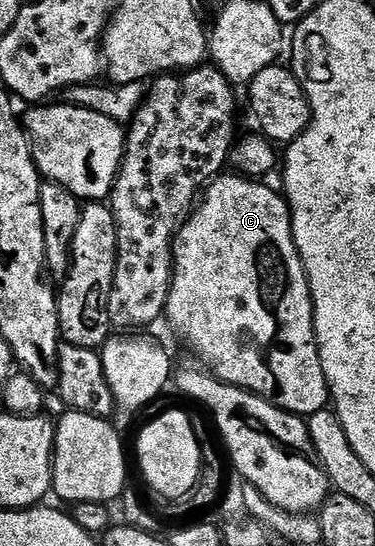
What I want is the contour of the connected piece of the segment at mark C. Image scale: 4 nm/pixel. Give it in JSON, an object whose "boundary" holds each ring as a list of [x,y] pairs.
{"boundary":[[[223,173],[218,177],[212,178],[211,182],[207,184],[205,190],[202,192],[201,198],[194,204],[193,210],[188,214],[182,227],[175,232],[175,238],[173,240],[173,274],[171,277],[171,288],[169,289],[169,295],[167,297],[167,310],[165,312],[166,322],[171,322],[172,329],[175,330],[177,334],[183,335],[184,341],[187,342],[188,349],[200,359],[198,362],[202,364],[210,374],[214,375],[216,379],[221,380],[222,383],[231,383],[234,387],[239,387],[243,391],[251,391],[255,395],[270,397],[272,405],[280,407],[282,411],[289,411],[293,415],[298,415],[300,417],[316,415],[317,412],[324,410],[324,408],[328,406],[331,398],[331,390],[327,387],[327,382],[325,381],[325,369],[321,369],[321,357],[317,349],[317,341],[315,340],[315,318],[313,317],[311,290],[309,289],[309,281],[307,280],[305,269],[303,268],[303,262],[297,253],[297,245],[293,241],[293,233],[291,232],[291,208],[287,206],[287,200],[282,194],[267,188],[261,181],[256,181],[254,178],[246,178],[238,173],[230,173],[231,175],[227,174],[228,173]]]}

